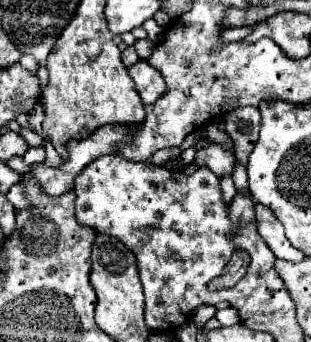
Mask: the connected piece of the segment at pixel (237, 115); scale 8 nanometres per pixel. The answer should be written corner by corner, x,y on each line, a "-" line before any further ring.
246,106
236,108
224,116
224,132
234,142
234,154
242,166
246,166
246,160
258,140
260,132
260,112
258,108

